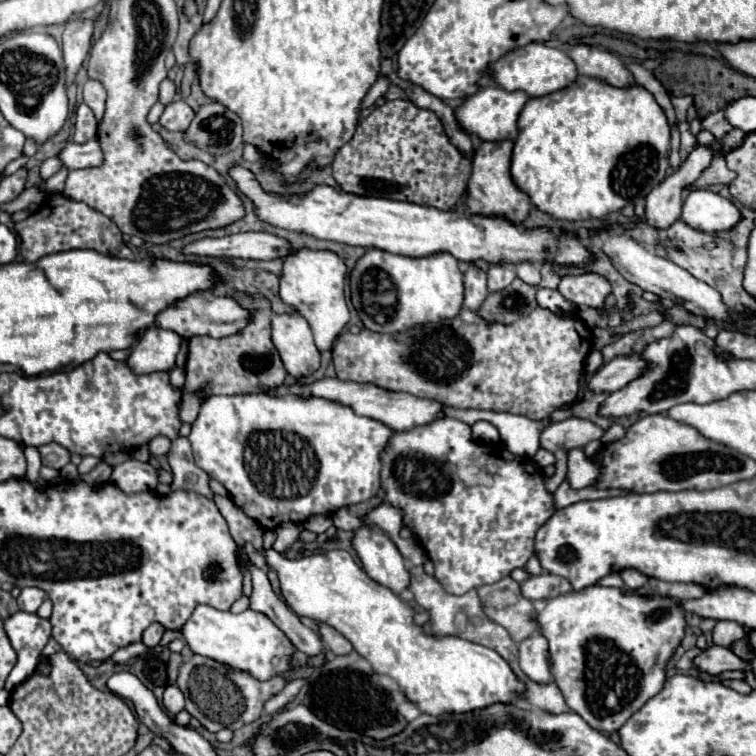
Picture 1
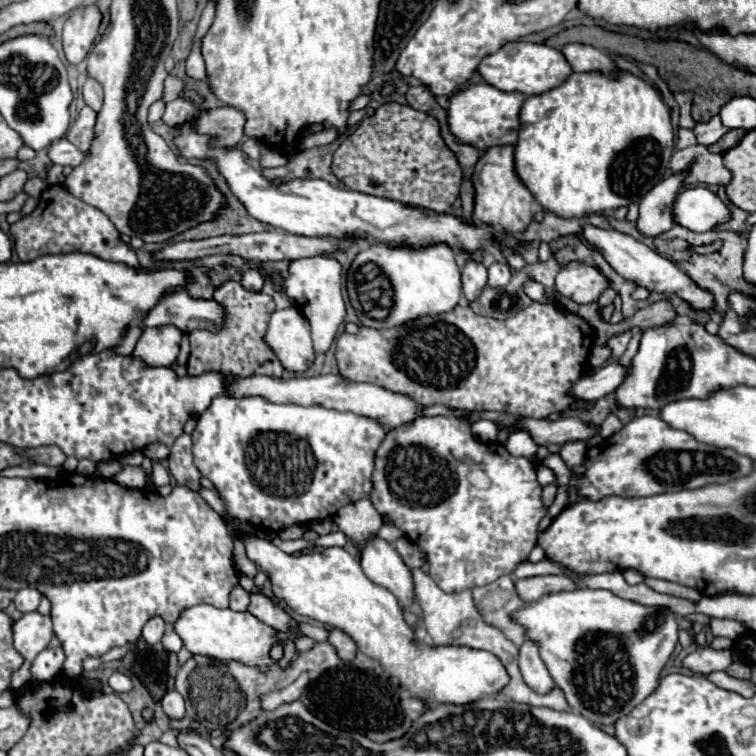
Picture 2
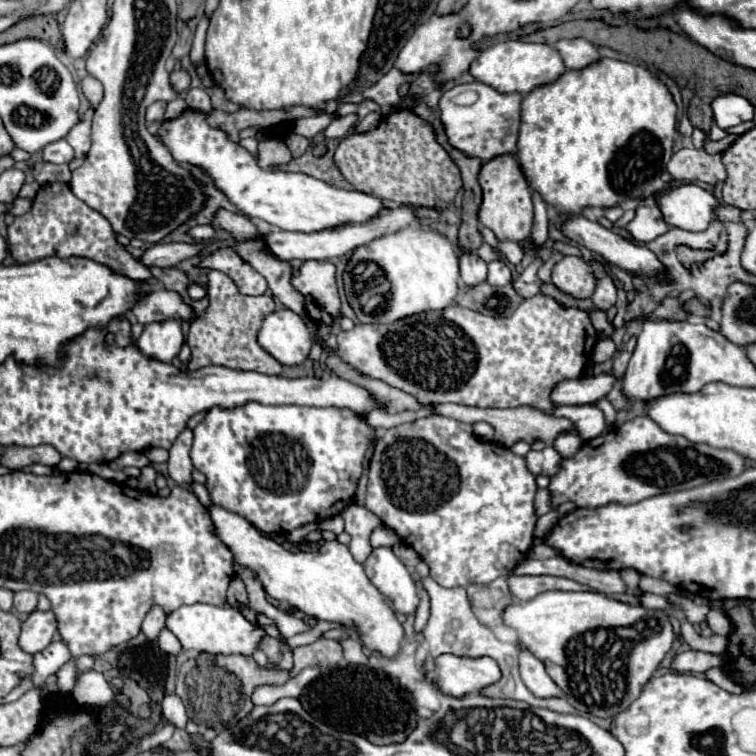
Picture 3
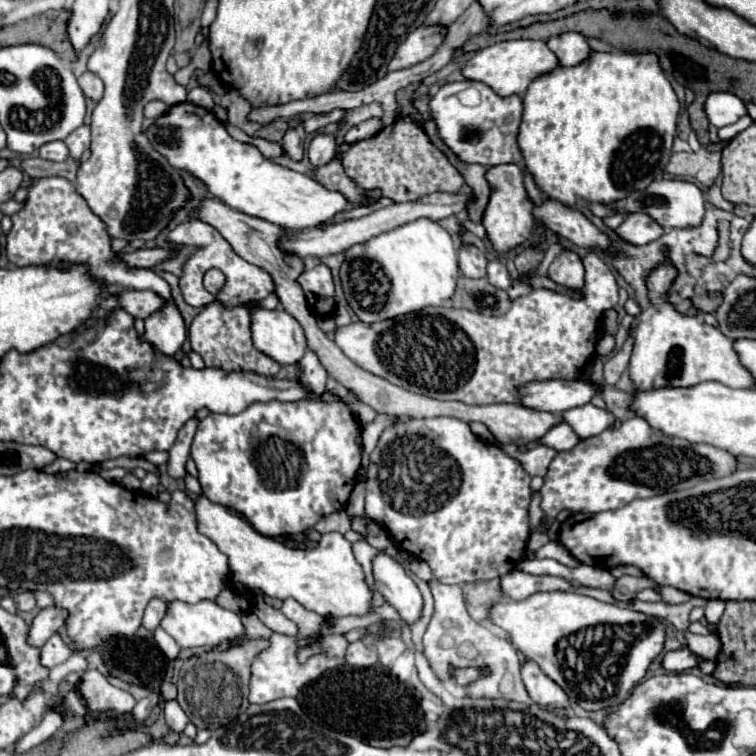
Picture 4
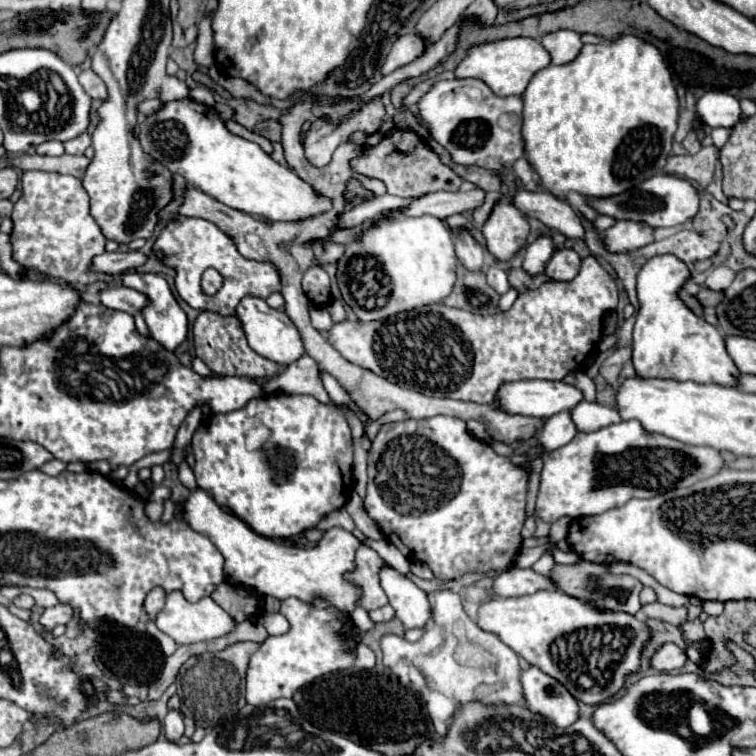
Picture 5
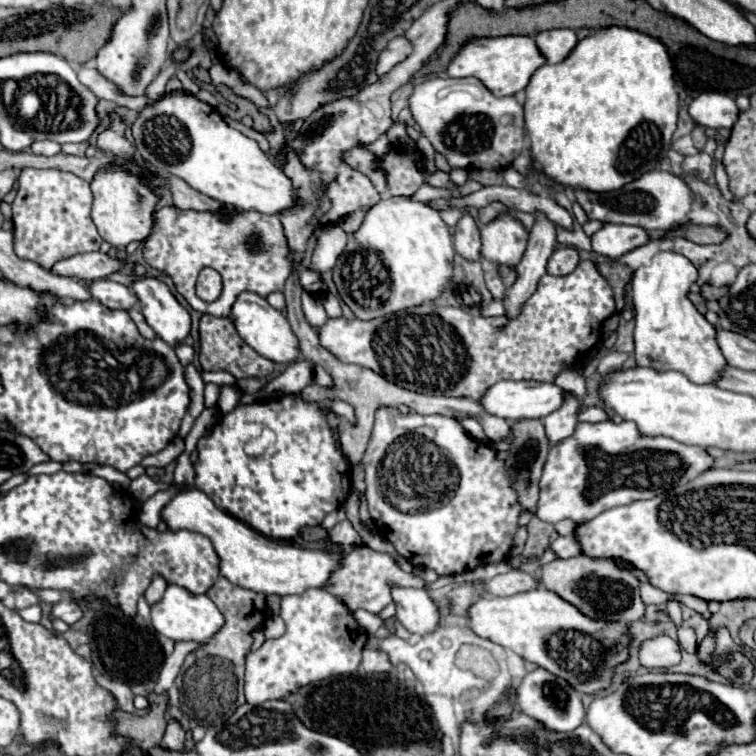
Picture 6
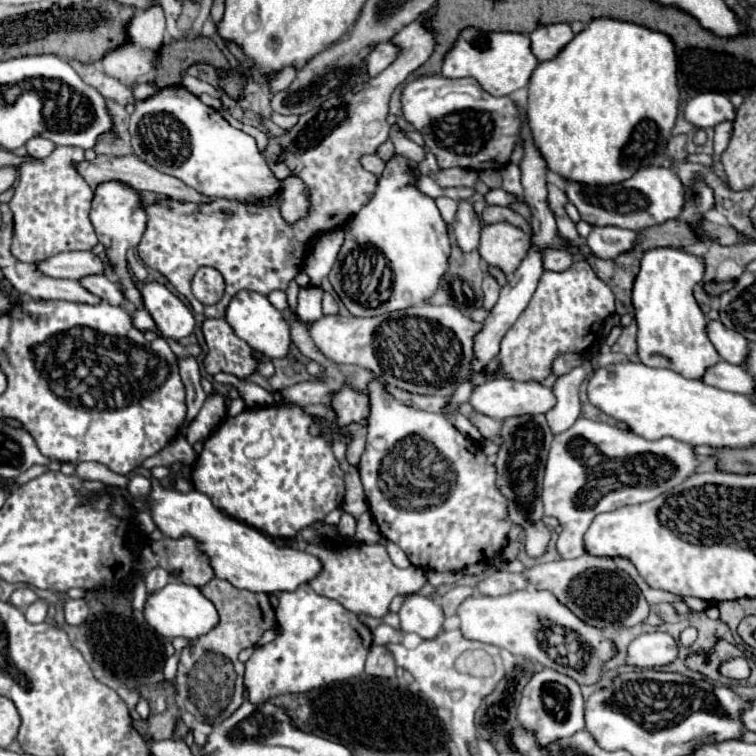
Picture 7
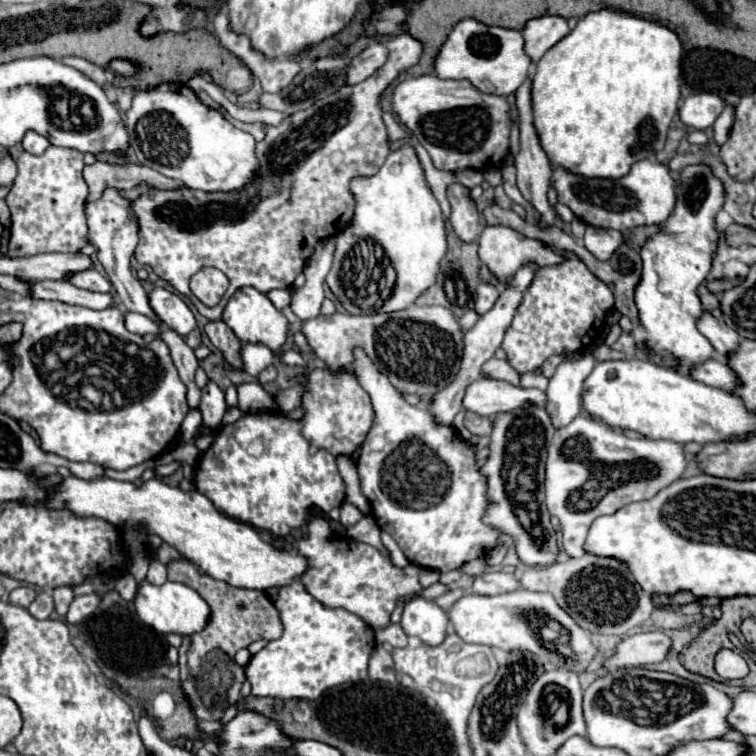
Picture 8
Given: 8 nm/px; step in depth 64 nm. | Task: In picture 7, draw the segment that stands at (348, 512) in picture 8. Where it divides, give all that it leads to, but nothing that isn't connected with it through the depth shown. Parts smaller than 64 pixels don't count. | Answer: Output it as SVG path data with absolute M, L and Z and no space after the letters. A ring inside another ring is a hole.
M342 510L342 518L340 518L340 524L338 524L338 530L344 536L352 536L354 530L356 530L356 518L352 514L348 514L348 512Z

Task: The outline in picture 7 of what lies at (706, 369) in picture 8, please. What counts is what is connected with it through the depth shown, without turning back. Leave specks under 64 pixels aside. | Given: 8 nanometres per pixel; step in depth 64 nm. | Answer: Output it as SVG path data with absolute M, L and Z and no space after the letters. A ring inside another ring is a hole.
M724 360L716 362L712 368L708 368L708 372L704 372L702 382L720 388L720 390L730 390L730 392L738 392L738 394L752 394L754 392L754 380L750 378L750 374L746 370L742 370L740 366L728 364Z

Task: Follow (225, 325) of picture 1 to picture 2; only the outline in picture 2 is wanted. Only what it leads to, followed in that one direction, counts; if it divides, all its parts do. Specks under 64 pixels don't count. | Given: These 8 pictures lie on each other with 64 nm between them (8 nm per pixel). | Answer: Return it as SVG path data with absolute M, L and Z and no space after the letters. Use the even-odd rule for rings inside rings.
M186 290L164 292L156 306L148 310L142 318L144 326L166 326L172 324L182 332L190 332L194 328L216 330L222 322L222 306L214 300L198 300L188 296Z

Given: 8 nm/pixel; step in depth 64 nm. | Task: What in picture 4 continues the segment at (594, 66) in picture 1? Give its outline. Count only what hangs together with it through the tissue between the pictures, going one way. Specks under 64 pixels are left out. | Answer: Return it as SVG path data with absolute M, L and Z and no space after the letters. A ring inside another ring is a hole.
M564 32L560 36L554 36L546 44L556 54L560 66L576 66L590 56L590 46L578 32Z

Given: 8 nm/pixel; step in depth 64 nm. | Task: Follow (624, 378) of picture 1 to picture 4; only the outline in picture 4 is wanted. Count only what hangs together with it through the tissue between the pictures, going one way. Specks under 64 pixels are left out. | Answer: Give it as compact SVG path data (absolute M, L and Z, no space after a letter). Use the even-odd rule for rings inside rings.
M542 380L518 388L520 406L538 412L560 414L564 410L584 406L598 394L598 384L590 386L582 380Z

